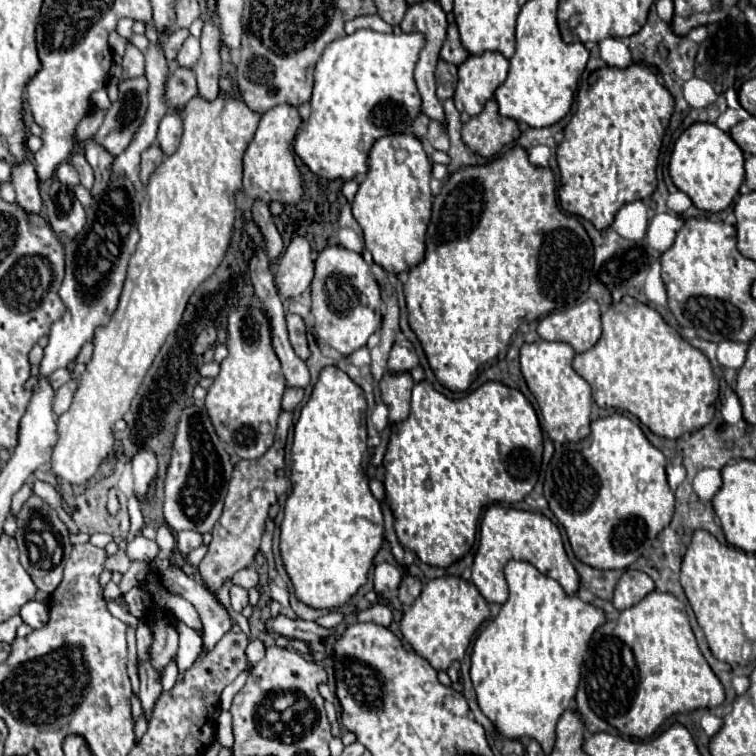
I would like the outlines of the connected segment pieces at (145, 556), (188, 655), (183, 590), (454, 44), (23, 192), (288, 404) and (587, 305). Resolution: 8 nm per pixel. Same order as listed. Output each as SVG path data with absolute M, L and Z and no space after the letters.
M139 535L132 542L128 543L126 552L128 557L133 561L139 560L149 563L159 553L159 547L155 540L150 540Z
M177 621L175 623L177 631L179 631L179 651L177 651L177 667L179 667L179 675L177 679L183 679L183 673L195 663L195 659L199 657L201 651L201 635L195 629L189 629L185 623Z
M169 567L167 571L163 571L161 583L167 591L181 595L189 603L193 603L193 607L197 609L197 613L205 625L203 627L203 651L201 651L201 655L207 655L217 645L217 641L227 631L231 631L231 627L235 625L233 617L201 581L185 575L179 567Z
M449 25L447 39L445 39L441 51L443 51L441 53L441 59L447 61L447 63L453 63L453 65L461 65L469 57L467 49L459 41L459 33L457 33L457 27L455 25Z
M29 161L17 165L13 169L13 187L17 193L17 203L27 211L27 213L41 213L41 193L39 193L39 179Z
M287 387L285 395L283 395L283 409L285 411L293 411L299 405L301 399L303 399L303 389L291 389L291 387Z
M593 299L575 305L567 311L549 313L537 325L537 333L545 341L569 343L575 353L589 351L601 337L601 313Z

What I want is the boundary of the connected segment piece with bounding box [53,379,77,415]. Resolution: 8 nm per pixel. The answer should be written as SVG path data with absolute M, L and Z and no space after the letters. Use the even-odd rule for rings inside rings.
M71 379L71 381L67 381L65 385L61 385L61 387L55 391L55 405L53 405L53 411L55 411L57 415L61 415L61 413L65 413L65 411L69 409L75 389L77 389L77 381Z

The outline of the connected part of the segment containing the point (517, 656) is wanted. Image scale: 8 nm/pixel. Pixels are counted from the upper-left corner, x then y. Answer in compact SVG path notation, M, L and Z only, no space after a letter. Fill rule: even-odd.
M509 561L505 565L505 579L509 585L509 599L503 603L499 615L487 623L473 643L471 651L471 681L477 693L481 711L491 719L495 729L505 739L535 739L545 753L551 753L555 743L555 725L563 711L575 699L581 677L581 663L593 631L605 623L605 613L591 603L583 603L577 595L567 597L561 585L539 573L531 563Z

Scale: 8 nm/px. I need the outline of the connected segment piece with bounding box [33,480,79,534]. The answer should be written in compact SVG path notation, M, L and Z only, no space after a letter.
M36 480L34 482L33 492L57 512L58 516L66 524L71 533L79 533L79 529L72 518L62 508L59 495L49 483Z

